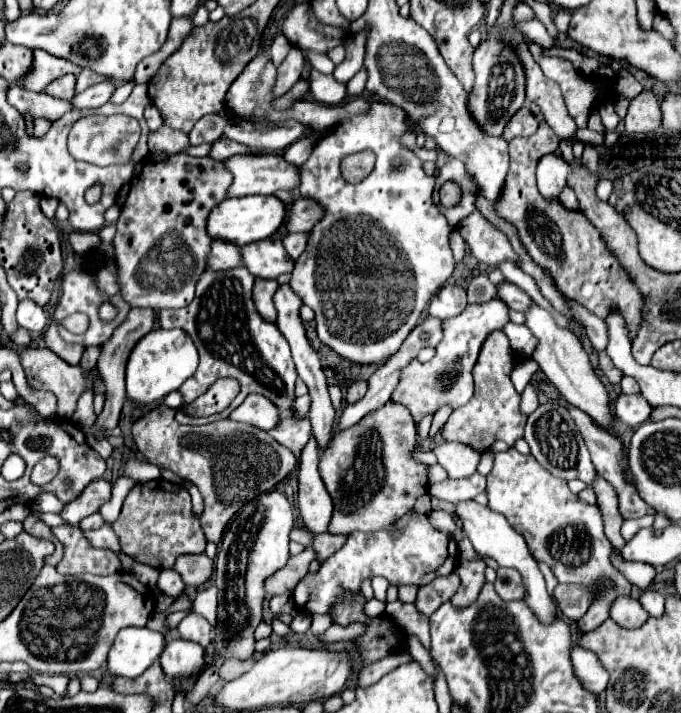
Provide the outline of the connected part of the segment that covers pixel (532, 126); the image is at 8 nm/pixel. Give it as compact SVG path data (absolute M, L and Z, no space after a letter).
M524 105L510 121L508 121L508 127L504 129L502 137L506 141L512 141L514 137L528 137L536 131L538 127L538 119L532 115L532 111Z

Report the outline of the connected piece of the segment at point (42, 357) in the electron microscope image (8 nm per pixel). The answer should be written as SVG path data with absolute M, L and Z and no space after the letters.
M26 347L20 353L20 359L22 359L22 365L24 365L26 379L28 379L30 387L52 391L58 397L58 417L64 417L64 419L70 419L72 417L74 407L76 407L76 401L82 395L84 387L90 387L94 383L94 379L98 377L96 369L92 369L90 373L84 373L80 369L80 365L74 365L74 367L68 365L64 359L60 359L56 353L52 353L46 347Z

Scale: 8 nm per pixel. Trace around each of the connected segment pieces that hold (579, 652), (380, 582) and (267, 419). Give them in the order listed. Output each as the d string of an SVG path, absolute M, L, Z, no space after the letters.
M574 645L570 659L572 659L572 669L578 675L576 679L582 683L582 687L594 695L600 695L606 689L608 673L600 665L600 659L596 659L594 651Z
M374 577L372 579L372 587L374 587L374 597L384 601L386 599L386 589L390 587L390 583L384 577Z
M248 395L244 403L232 411L230 419L270 431L272 427L276 427L276 423L280 423L280 411L274 407L272 401L264 399L264 395Z

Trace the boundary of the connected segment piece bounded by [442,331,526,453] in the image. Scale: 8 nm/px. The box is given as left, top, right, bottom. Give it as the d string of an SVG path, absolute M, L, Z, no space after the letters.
M492 331L492 335L488 335L472 373L476 383L474 397L450 415L448 423L442 427L444 441L458 441L470 445L480 453L486 451L498 439L506 441L508 445L514 445L514 441L524 435L526 415L522 415L518 409L518 393L510 381L512 349L508 337L502 331Z

